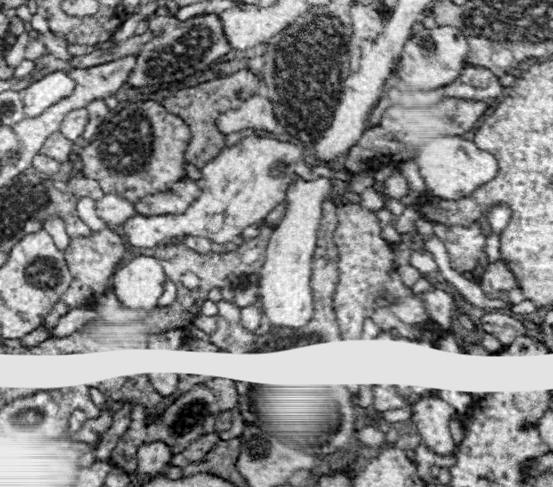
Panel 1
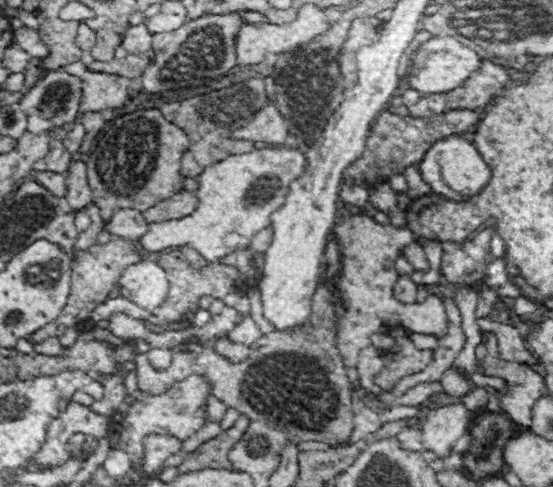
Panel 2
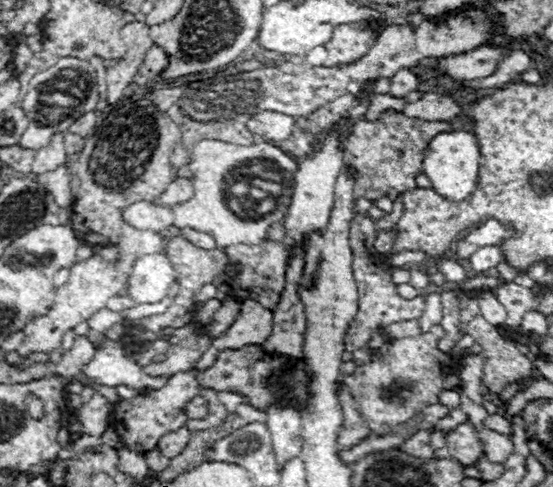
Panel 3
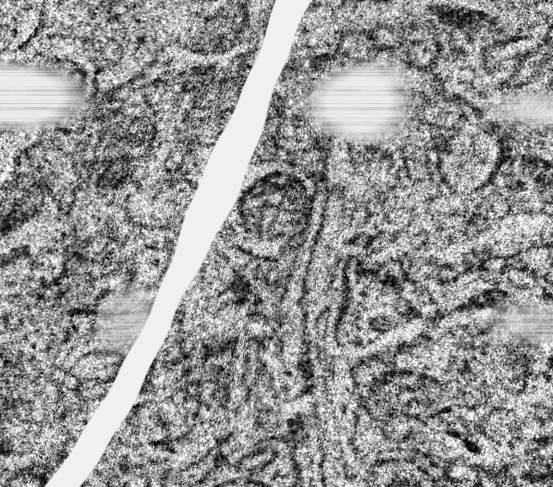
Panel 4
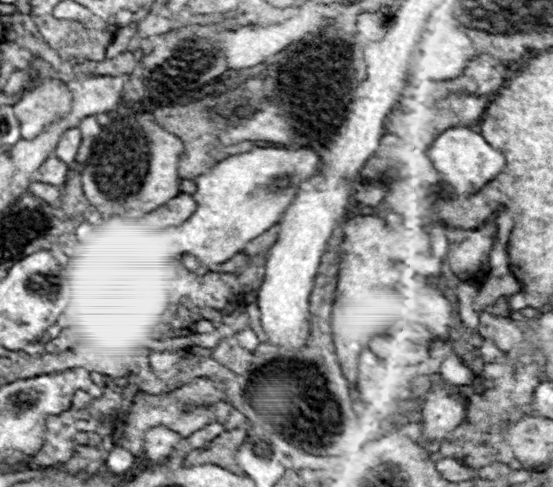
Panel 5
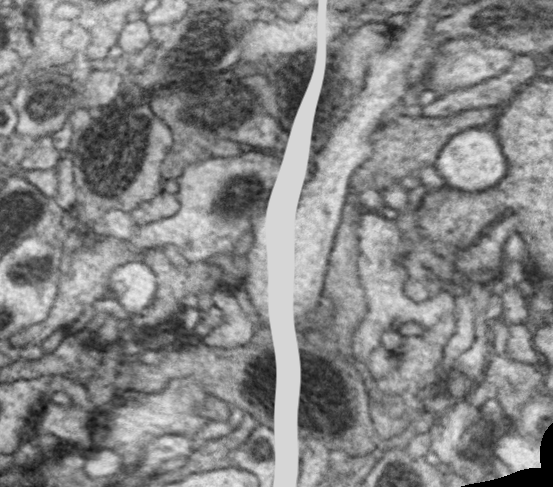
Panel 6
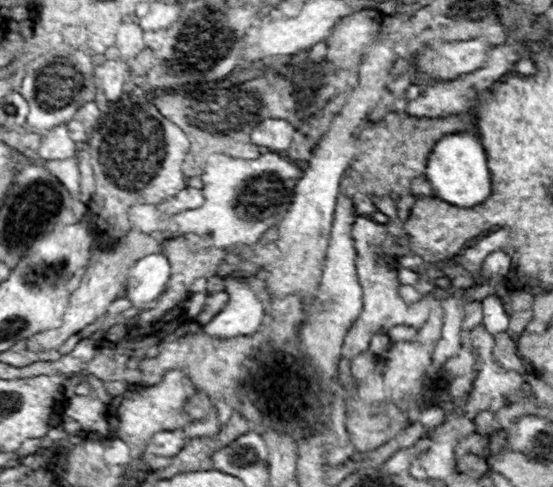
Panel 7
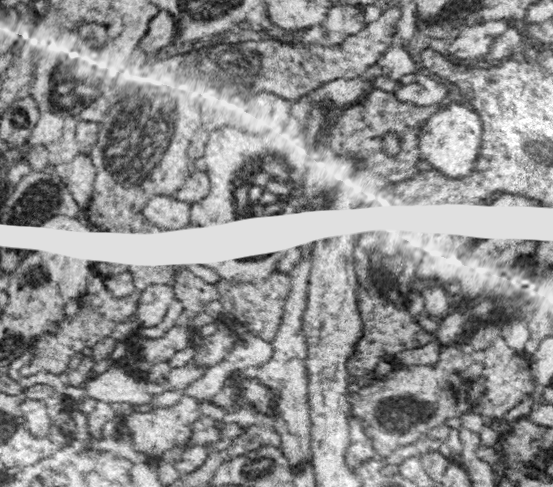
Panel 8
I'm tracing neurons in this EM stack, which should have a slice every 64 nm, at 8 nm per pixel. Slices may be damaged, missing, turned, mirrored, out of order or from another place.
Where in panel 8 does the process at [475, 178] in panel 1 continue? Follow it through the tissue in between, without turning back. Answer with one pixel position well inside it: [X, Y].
[451, 137]

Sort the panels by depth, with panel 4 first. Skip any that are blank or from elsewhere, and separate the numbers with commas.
4, 8, 3, 7, 6, 2, 5, 1

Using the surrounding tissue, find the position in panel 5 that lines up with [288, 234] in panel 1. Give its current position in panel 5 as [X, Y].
[291, 249]

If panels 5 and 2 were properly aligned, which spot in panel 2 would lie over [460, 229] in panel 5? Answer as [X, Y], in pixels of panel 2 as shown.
[452, 240]

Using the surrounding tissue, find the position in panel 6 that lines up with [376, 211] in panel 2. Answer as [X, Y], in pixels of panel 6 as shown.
[386, 210]

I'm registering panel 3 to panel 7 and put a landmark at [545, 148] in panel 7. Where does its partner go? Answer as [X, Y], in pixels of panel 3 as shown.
[537, 145]

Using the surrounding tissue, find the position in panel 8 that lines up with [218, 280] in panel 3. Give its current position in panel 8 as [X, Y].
[215, 310]

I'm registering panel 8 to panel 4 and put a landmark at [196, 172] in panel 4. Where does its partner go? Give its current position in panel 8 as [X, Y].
[217, 162]

